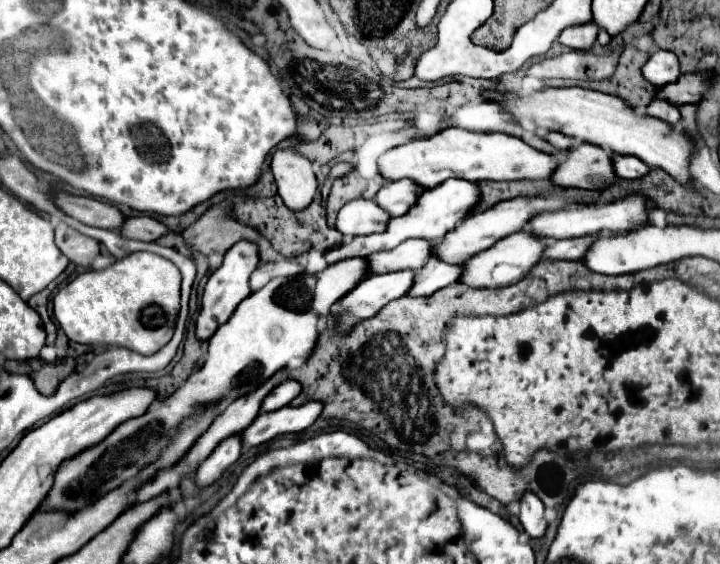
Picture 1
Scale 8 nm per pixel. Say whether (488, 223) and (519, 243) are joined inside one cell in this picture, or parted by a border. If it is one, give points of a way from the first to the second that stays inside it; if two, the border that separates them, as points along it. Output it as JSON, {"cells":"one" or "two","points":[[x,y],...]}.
{"cells":"two","points":[[462,264],[474,254],[495,246],[499,241],[502,241],[502,238],[510,237],[528,228]]}

